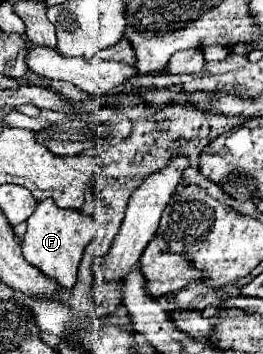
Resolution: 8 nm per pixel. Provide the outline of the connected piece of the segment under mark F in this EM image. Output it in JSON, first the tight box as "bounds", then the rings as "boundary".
{"bounds":[21,199,105,289],"boundary":[[[43,199],[37,203],[33,215],[27,219],[27,233],[21,243],[25,259],[41,269],[47,277],[57,279],[57,283],[65,289],[71,289],[77,281],[77,267],[85,253],[85,247],[93,239],[103,239],[105,225],[95,221],[91,215],[83,215],[77,209],[61,209],[51,199]]]}

